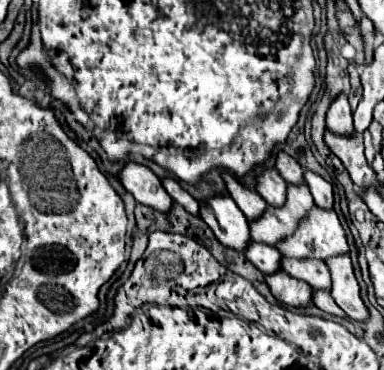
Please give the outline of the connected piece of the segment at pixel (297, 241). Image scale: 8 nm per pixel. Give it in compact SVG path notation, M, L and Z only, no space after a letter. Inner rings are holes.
M318 206L306 216L298 234L286 238L286 242L276 248L282 250L282 256L286 258L328 260L332 256L350 254L346 232L336 212L318 210Z

